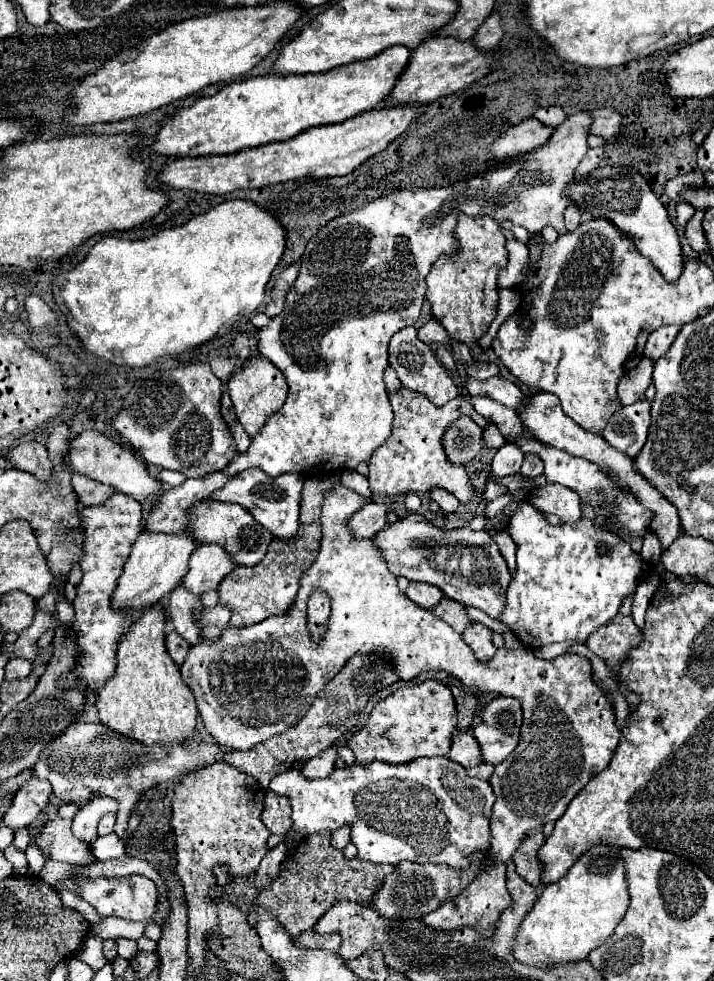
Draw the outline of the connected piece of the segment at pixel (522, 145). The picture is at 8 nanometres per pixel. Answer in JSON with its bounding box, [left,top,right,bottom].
[488,117,552,159]

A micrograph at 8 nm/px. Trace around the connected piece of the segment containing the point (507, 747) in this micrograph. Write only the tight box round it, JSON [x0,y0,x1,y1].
[472,697,522,765]

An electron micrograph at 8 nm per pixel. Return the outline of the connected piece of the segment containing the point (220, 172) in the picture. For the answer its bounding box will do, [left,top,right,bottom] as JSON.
[156,105,418,195]

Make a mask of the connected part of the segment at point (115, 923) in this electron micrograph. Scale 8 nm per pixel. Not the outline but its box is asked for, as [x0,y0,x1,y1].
[90,917,146,939]

